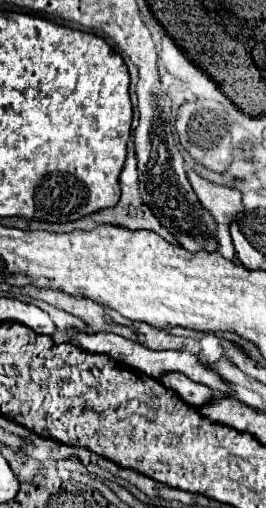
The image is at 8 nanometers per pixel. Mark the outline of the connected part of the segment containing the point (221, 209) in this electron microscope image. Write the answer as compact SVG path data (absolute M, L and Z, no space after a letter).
M187 170L189 182L195 190L195 194L199 196L201 204L213 214L213 218L219 224L231 224L231 220L235 218L235 214L243 212L243 204L241 204L241 192L235 188L227 188L221 184L213 184L205 178L201 178L195 170Z

